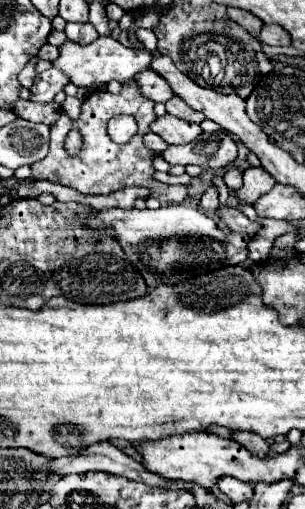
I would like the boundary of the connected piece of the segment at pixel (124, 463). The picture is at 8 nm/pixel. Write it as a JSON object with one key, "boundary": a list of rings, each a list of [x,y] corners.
{"boundary":[[[96,442],[96,444],[88,446],[86,450],[82,450],[80,454],[56,458],[48,464],[48,470],[52,474],[58,474],[58,476],[72,474],[72,472],[74,474],[84,474],[84,472],[90,472],[90,470],[98,470],[98,472],[124,476],[128,480],[144,482],[144,484],[152,484],[152,486],[166,486],[166,488],[172,488],[172,490],[180,488],[172,480],[166,480],[162,476],[156,476],[156,474],[148,472],[140,462],[126,456],[122,450],[118,450],[110,442]]]}

